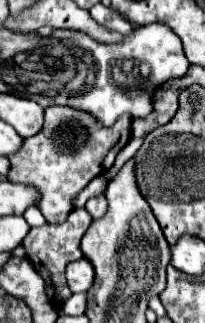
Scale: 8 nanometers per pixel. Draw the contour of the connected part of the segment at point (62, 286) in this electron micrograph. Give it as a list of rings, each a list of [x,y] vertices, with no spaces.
[[[76,208],[76,210],[70,212],[68,220],[62,222],[62,224],[44,224],[40,228],[32,228],[28,232],[28,236],[20,244],[26,250],[26,260],[44,278],[46,294],[48,294],[52,304],[62,304],[62,302],[66,302],[72,296],[72,292],[68,288],[66,276],[64,276],[64,268],[66,268],[68,262],[82,258],[80,243],[84,232],[90,226],[90,222],[92,222],[90,214],[84,208]]]

